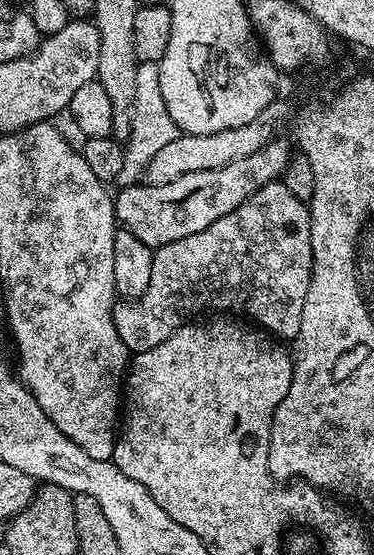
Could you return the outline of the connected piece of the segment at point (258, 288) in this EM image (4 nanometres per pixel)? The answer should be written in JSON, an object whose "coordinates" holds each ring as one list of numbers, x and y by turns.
{"coordinates":[[281,180,273,181,236,207,236,211,224,215,224,219,216,219,212,227,155,249,148,291,137,299,119,300,114,306,116,335,120,335,131,354,143,353,152,347,160,347,160,343,181,325,209,314,206,313,209,309,231,309,251,317,246,319,275,338,294,339,300,331,300,315,304,315,304,298,308,296,311,271,312,235,307,202,292,195]]}

